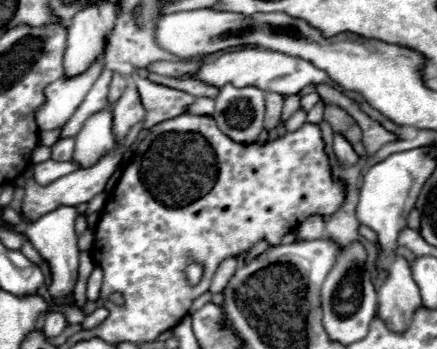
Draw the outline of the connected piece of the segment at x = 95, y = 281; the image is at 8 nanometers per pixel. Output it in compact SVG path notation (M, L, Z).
M96 266L94 272L92 272L90 278L88 278L88 292L86 292L88 300L96 300L96 298L98 298L100 286L102 286L102 270Z

